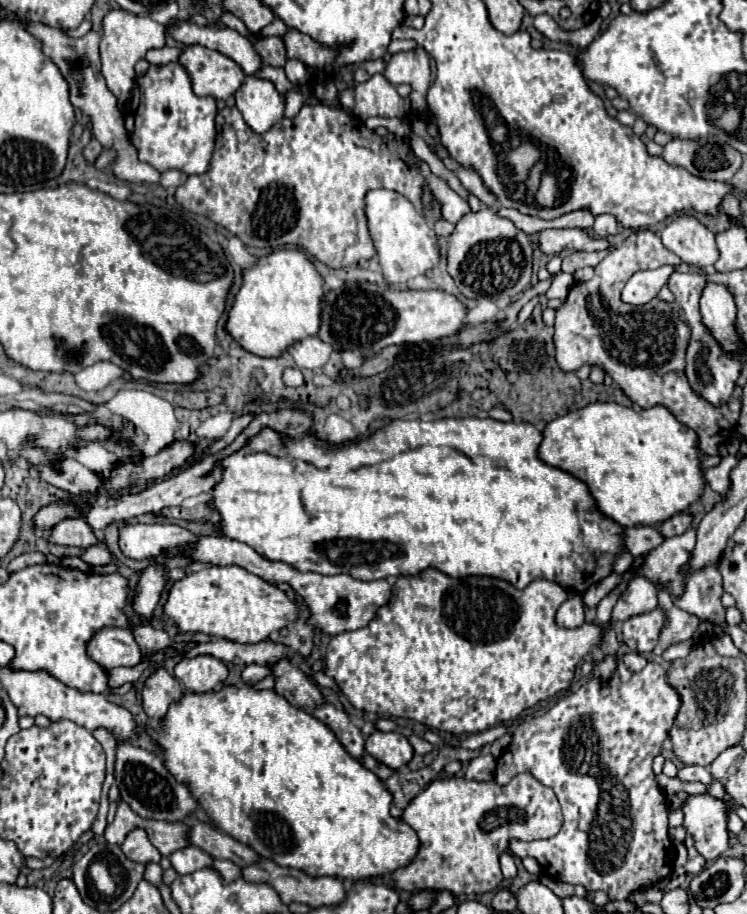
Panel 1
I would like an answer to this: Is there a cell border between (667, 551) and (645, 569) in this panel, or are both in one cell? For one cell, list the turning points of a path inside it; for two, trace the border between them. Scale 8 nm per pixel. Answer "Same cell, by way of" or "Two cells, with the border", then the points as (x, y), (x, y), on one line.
Same cell, by way of (656, 565)

